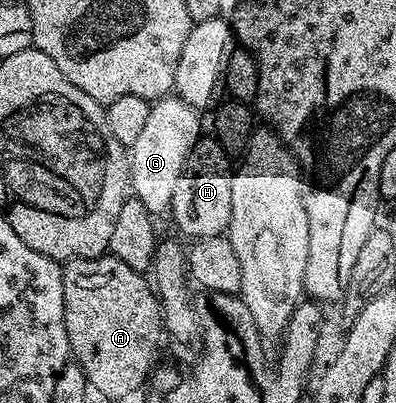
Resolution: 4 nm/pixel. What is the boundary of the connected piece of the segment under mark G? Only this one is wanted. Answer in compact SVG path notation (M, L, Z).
M167 96L157 99L148 112L148 120L140 136L128 148L129 189L133 197L144 204L151 216L165 215L172 204L172 191L180 178L182 165L190 149L203 137L199 111L189 106L182 98Z

